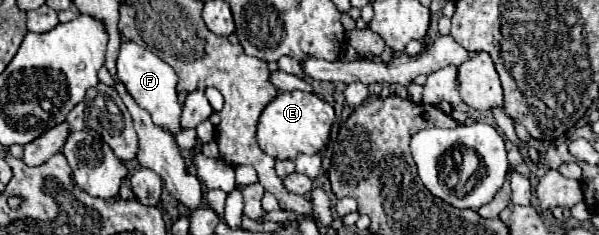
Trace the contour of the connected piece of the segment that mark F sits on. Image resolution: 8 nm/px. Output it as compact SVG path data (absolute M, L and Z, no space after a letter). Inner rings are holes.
M128 41L128 43L122 43L122 47L120 47L116 71L118 71L120 81L128 89L128 93L136 99L136 103L152 115L154 125L172 135L178 135L182 129L180 127L182 105L178 103L178 93L176 93L178 77L174 73L174 69L168 63L160 61L160 57L156 57L152 51L146 51L140 45Z

